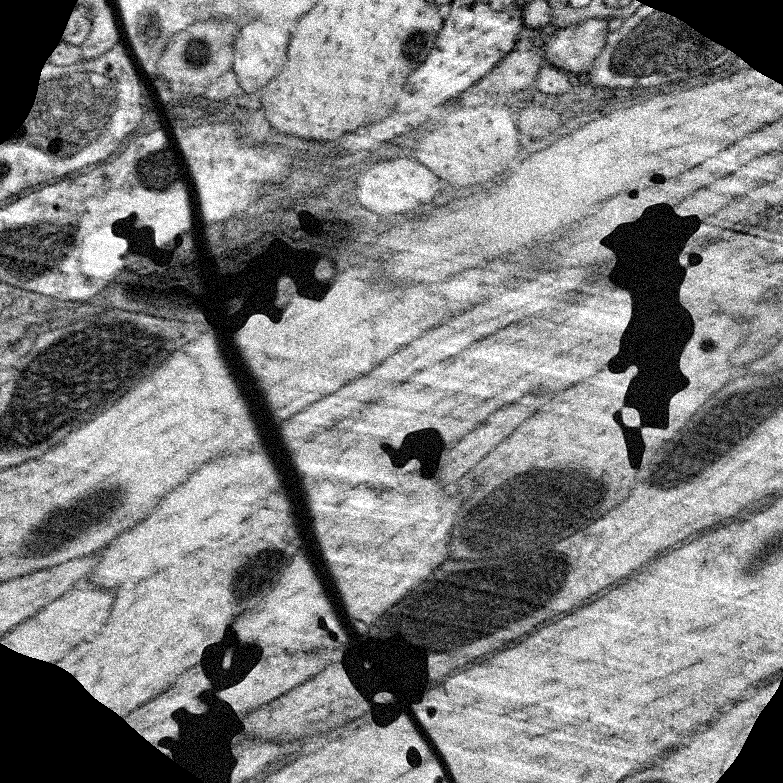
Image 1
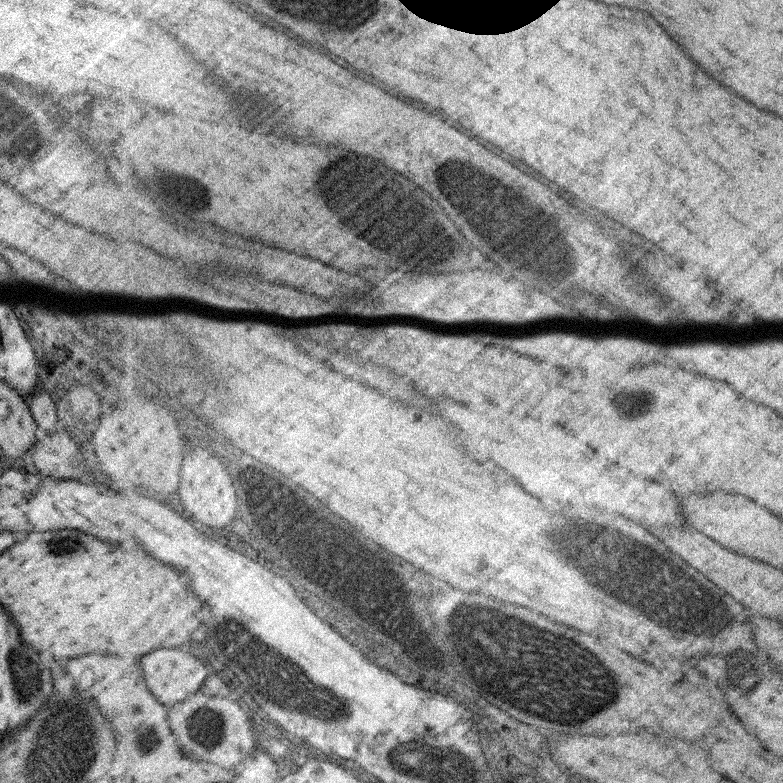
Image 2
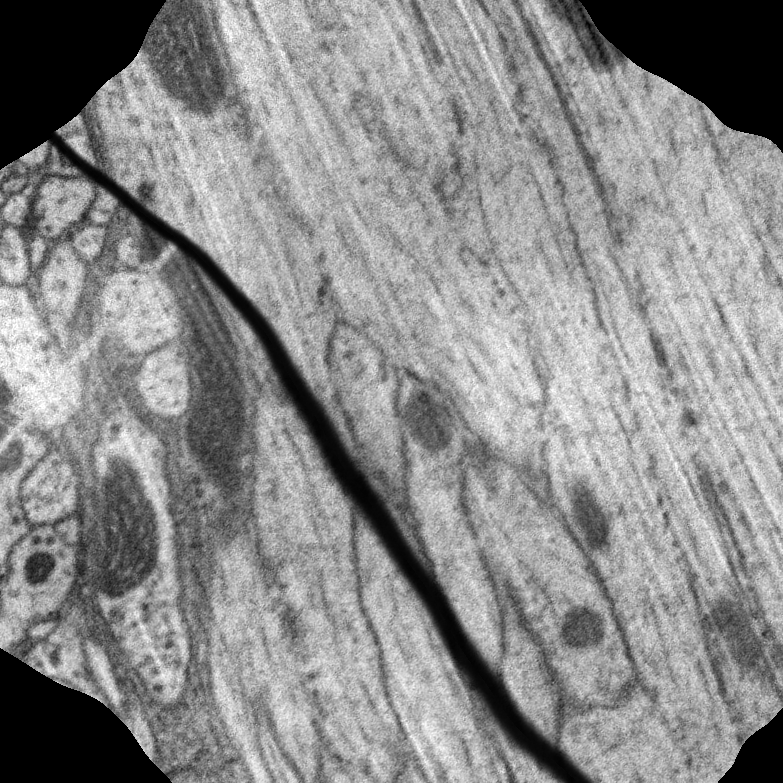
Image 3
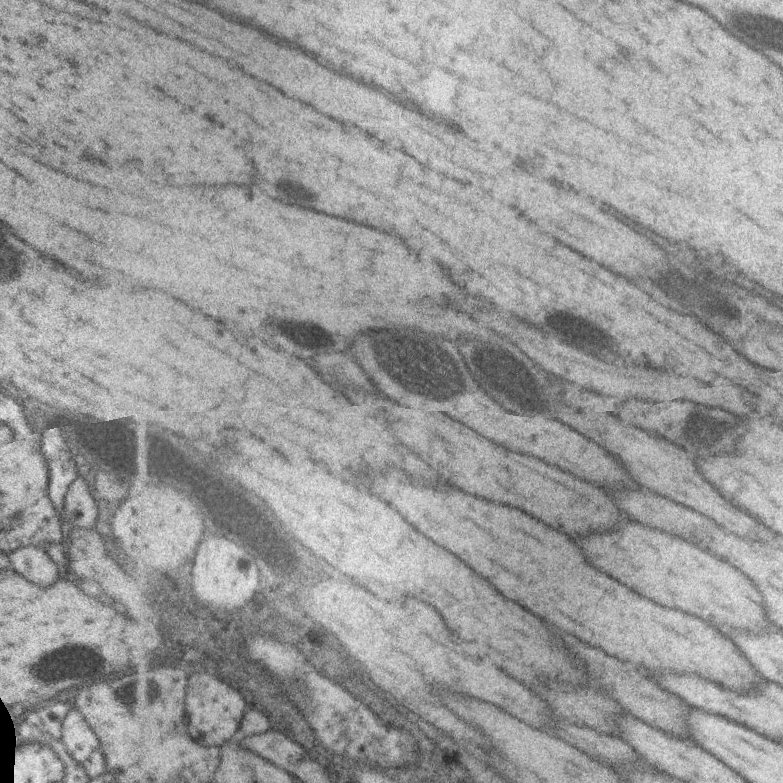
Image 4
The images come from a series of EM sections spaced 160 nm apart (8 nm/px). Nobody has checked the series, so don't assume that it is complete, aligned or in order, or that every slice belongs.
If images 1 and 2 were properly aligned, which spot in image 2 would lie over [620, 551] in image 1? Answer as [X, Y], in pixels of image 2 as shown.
[401, 125]

